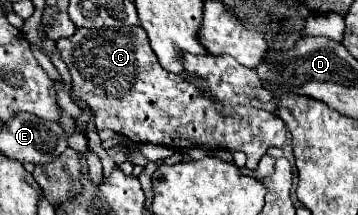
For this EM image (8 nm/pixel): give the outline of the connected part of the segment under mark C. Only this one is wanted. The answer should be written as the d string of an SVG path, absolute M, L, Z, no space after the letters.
M126 26L126 28L78 28L72 38L62 38L56 42L56 48L60 52L60 58L70 70L72 86L78 98L82 98L96 114L96 128L98 130L114 130L116 134L126 136L134 144L162 144L172 150L186 150L192 146L202 148L224 148L224 150L242 150L248 154L248 168L256 168L258 160L266 154L270 146L284 146L286 142L286 126L282 120L266 112L262 108L254 108L254 98L270 98L270 92L260 84L256 78L258 74L254 70L248 70L240 66L234 58L224 56L190 56L190 62L186 62L186 70L192 76L204 76L208 82L206 94L202 90L184 80L182 76L176 76L168 70L164 70L156 58L156 54L150 48L148 34L142 26Z

